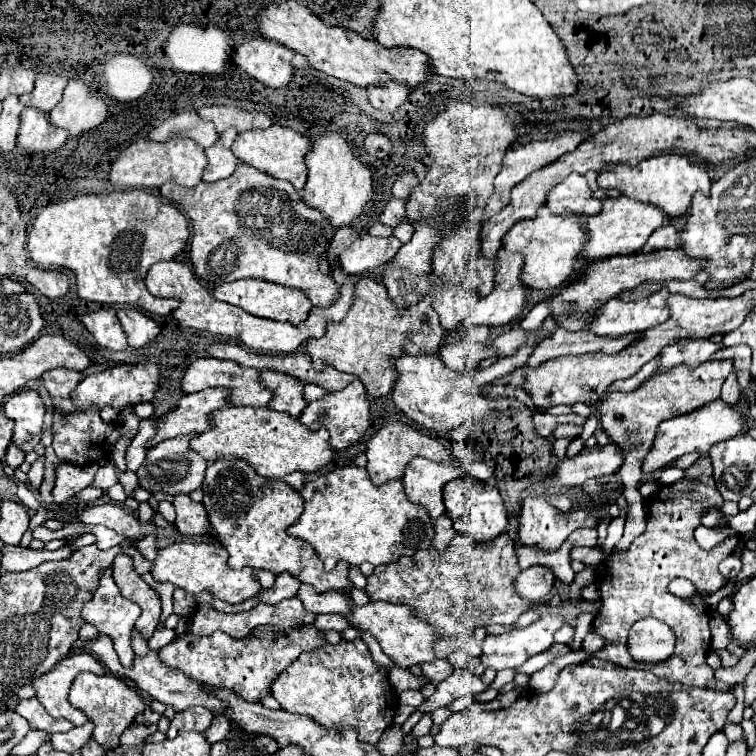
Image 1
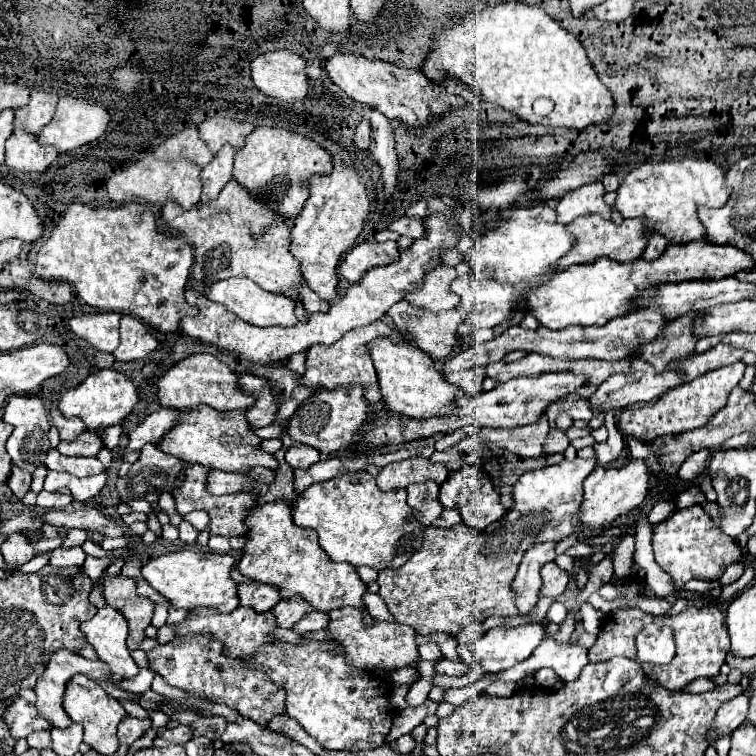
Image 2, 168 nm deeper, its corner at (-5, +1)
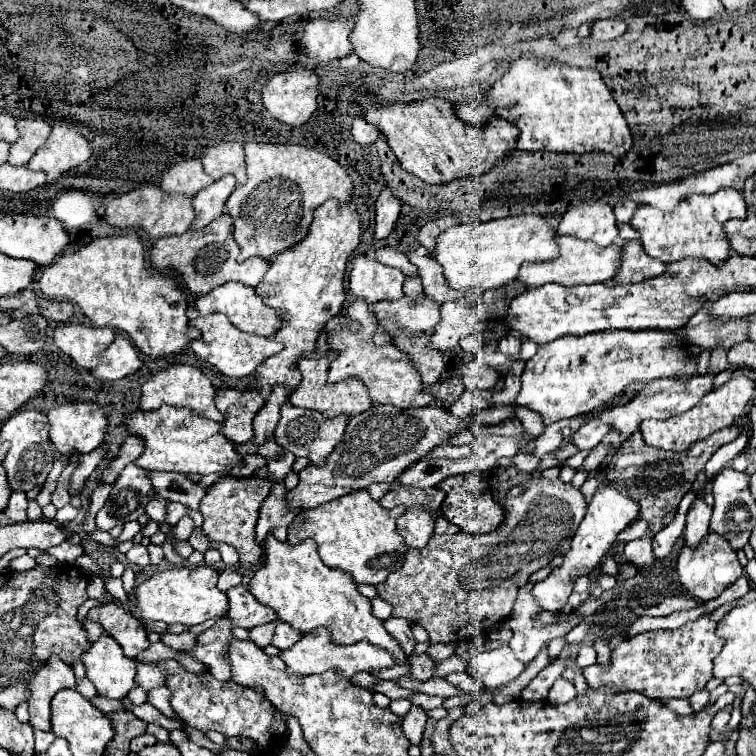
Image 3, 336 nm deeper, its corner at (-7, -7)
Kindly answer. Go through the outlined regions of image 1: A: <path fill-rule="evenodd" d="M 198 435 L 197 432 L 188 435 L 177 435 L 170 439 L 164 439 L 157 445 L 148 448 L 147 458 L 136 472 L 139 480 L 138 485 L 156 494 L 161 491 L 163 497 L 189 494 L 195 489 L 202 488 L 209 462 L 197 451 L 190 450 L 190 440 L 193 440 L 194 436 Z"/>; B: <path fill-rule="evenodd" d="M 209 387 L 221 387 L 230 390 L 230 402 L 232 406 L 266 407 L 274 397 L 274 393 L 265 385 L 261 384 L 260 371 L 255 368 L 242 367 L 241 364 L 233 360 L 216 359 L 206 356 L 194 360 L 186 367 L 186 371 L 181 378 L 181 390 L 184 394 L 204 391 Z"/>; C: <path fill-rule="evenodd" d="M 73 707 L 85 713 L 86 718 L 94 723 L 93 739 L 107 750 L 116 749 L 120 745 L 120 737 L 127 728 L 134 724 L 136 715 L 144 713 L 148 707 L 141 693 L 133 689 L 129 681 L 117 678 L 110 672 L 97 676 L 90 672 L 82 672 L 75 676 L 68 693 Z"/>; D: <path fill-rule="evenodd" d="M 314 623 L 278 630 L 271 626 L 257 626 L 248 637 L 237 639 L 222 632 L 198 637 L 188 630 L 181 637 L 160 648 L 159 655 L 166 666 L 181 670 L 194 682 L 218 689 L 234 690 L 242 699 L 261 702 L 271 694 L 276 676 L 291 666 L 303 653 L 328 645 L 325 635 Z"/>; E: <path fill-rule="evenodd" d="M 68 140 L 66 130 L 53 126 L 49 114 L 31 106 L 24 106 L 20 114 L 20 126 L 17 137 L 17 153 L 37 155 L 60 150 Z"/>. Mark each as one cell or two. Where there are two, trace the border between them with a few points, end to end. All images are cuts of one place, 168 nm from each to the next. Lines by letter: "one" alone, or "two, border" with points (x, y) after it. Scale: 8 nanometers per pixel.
A: one
B: one
C: one
D: one
E: one

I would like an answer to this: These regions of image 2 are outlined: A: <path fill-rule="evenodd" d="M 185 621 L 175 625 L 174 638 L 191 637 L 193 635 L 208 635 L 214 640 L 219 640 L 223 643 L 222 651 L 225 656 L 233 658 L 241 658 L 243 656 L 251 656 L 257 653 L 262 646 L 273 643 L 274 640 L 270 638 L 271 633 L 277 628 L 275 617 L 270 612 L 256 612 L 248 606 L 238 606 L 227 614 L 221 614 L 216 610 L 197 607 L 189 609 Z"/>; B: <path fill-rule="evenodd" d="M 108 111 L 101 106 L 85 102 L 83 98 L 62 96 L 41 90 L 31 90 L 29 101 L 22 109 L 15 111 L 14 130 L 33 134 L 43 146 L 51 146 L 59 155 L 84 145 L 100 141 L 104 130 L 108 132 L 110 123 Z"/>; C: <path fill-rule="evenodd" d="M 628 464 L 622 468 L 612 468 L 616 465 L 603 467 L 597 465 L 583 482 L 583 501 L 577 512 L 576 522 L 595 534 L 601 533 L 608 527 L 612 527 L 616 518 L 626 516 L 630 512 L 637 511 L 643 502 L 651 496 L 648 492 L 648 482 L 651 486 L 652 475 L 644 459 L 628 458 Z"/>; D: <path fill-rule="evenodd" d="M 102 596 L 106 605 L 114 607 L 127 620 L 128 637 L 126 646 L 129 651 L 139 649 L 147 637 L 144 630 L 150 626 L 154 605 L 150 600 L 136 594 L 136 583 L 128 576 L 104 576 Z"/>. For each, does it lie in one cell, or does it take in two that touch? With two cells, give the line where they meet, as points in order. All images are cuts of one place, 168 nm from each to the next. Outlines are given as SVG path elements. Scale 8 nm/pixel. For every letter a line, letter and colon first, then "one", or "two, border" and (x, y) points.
A: one
B: two, border (59, 97), (51, 120), (39, 132), (38, 136)
C: one
D: one

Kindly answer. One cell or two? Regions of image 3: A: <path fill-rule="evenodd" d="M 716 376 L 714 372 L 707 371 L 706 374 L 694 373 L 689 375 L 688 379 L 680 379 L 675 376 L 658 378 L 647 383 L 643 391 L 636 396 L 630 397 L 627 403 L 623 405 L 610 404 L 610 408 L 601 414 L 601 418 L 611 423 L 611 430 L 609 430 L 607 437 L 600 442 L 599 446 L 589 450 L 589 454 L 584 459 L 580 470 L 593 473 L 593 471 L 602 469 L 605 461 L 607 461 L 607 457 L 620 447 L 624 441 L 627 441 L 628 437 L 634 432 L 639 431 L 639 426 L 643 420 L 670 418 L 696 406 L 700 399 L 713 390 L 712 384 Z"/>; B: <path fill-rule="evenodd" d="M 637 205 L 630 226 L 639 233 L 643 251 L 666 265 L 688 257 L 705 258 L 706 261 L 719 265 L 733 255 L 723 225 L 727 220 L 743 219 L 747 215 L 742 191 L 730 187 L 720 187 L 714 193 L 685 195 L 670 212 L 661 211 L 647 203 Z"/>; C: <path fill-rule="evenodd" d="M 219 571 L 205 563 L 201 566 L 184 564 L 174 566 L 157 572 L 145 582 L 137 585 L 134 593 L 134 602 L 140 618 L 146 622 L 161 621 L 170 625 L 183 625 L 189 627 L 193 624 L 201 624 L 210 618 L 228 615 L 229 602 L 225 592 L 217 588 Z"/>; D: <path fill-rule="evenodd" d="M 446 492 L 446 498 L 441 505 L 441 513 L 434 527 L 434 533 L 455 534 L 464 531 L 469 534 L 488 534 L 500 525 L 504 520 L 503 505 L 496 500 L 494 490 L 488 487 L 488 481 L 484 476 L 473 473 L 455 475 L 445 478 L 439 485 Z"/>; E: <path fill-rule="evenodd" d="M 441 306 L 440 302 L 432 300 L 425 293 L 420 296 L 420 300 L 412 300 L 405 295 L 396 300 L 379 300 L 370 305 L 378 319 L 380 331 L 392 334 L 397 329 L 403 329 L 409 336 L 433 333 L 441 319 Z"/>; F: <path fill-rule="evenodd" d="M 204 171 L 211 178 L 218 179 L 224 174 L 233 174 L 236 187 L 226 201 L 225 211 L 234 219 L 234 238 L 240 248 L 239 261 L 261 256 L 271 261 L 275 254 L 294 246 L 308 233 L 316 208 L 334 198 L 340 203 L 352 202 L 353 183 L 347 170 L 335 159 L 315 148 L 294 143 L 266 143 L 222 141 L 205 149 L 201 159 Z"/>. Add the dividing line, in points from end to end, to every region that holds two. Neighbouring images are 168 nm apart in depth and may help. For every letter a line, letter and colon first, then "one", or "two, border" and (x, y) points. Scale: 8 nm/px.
A: one
B: one
C: one
D: two, border (440, 515), (449, 519), (460, 530)
E: one
F: two, border (245, 143), (243, 146), (245, 178), (243, 182), (237, 185)

